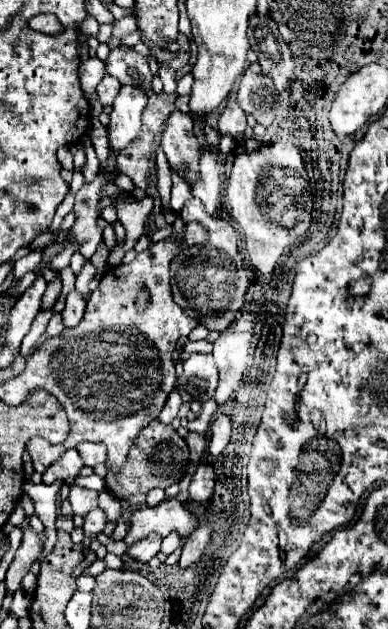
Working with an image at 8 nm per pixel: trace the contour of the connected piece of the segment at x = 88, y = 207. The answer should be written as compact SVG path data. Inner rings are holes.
M102 168L92 182L84 184L76 192L76 204L74 204L76 222L64 240L54 242L44 250L44 254L42 254L44 262L50 262L56 254L60 254L64 248L68 248L72 244L76 244L78 252L86 258L90 258L98 250L98 246L102 244L102 230L98 228L102 192L108 184L116 182L118 174L120 172L116 168L110 172L104 172L104 168Z

